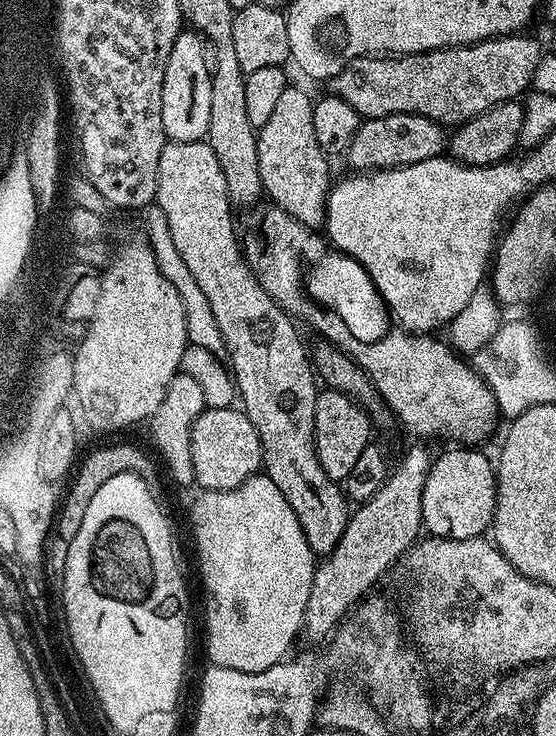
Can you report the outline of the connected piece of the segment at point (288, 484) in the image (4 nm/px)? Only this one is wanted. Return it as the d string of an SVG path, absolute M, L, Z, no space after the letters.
M173 140L165 143L158 163L154 204L166 214L175 249L182 256L182 261L186 262L186 267L194 276L194 281L198 282L199 289L209 299L214 319L225 343L226 360L230 365L231 377L235 381L235 391L240 400L244 399L242 410L250 418L250 422L254 422L254 430L258 430L264 455L263 475L269 476L274 486L282 490L282 498L290 502L290 510L294 510L298 526L302 526L302 534L306 534L306 542L317 557L323 558L334 550L338 538L342 538L342 530L346 530L350 515L350 504L343 487L337 481L331 480L326 470L322 470L322 462L318 462L314 434L318 377L310 359L309 349L307 352L300 341L300 328L262 288L248 265L241 237L236 237L236 228L232 225L234 205L228 199L226 174L222 174L222 166L218 166L218 154L214 154L207 142Z

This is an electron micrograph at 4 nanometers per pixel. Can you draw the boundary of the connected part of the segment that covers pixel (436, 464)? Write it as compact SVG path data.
M452 446L449 452L437 455L426 474L426 486L422 486L423 531L438 538L474 538L485 535L491 529L496 509L496 469L493 461L487 460L472 446Z

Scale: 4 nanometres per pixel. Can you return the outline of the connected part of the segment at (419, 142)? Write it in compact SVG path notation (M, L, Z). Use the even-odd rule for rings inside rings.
M399 112L389 116L374 116L361 123L358 134L350 142L346 159L349 169L357 173L375 172L381 168L401 168L414 162L426 162L446 152L445 125L416 112ZM445 132L445 136L444 136Z

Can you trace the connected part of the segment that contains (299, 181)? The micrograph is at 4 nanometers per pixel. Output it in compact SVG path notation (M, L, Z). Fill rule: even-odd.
M296 86L282 90L266 126L256 133L256 145L264 196L306 227L320 230L324 228L324 215L328 209L330 160L318 146L318 138L314 138L313 103L313 97L308 97Z

